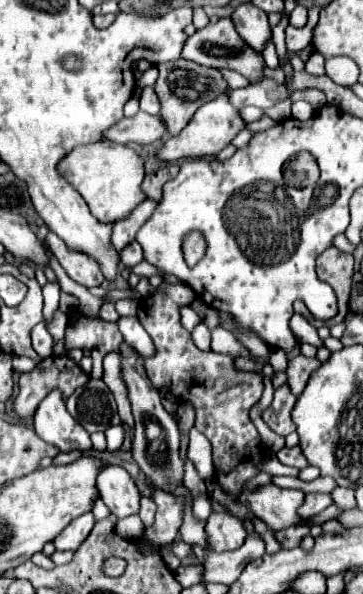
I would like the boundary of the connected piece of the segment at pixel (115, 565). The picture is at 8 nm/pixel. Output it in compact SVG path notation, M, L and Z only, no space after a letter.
M109 557L109 559L105 559L105 563L103 563L101 571L103 571L107 577L119 577L119 575L123 575L125 567L127 567L125 559L119 559L119 557Z

